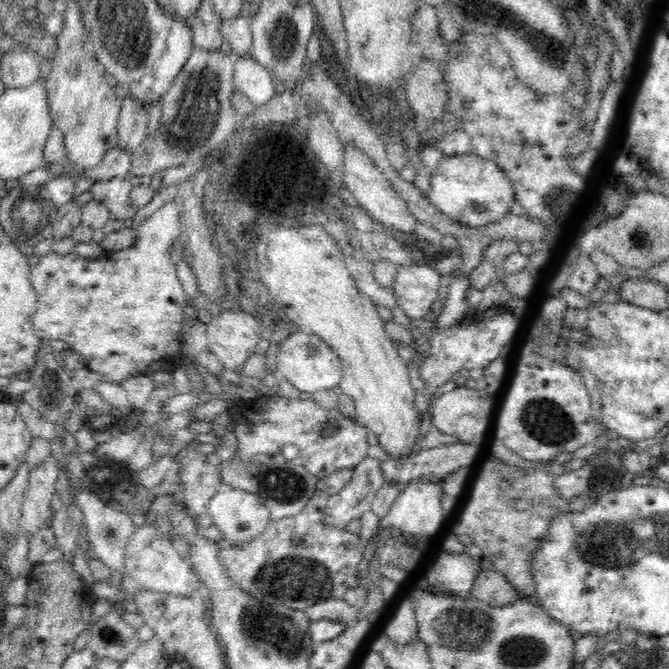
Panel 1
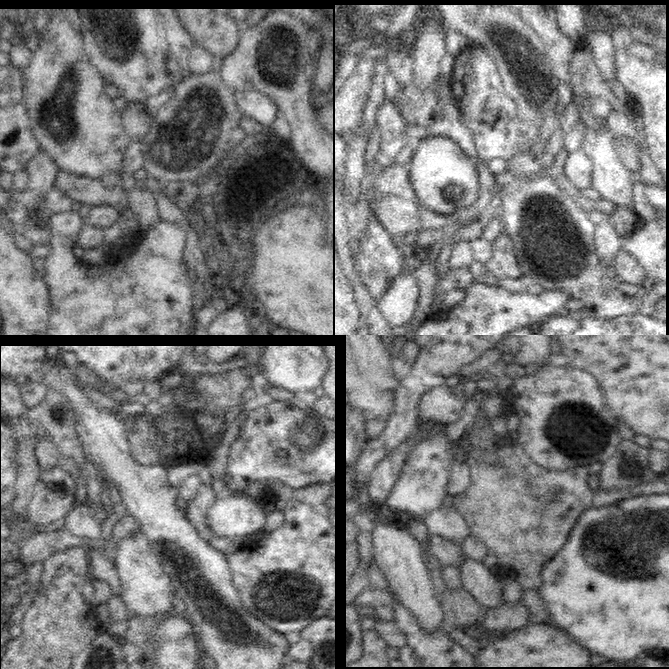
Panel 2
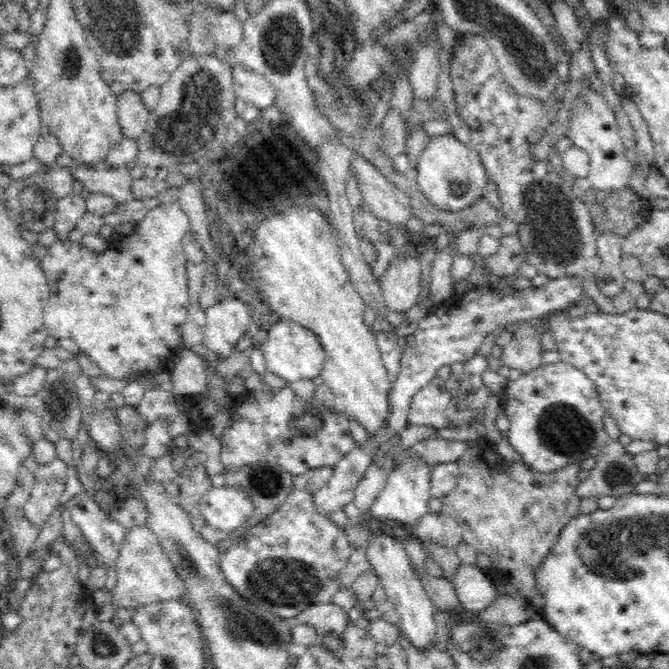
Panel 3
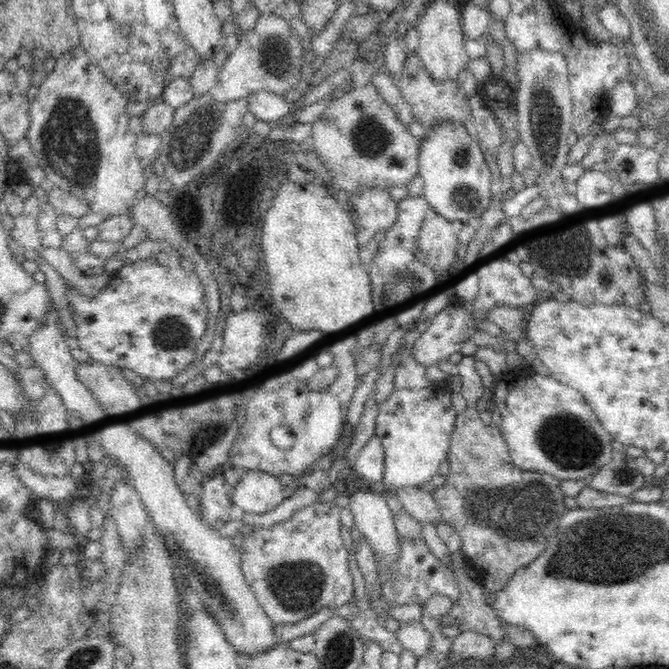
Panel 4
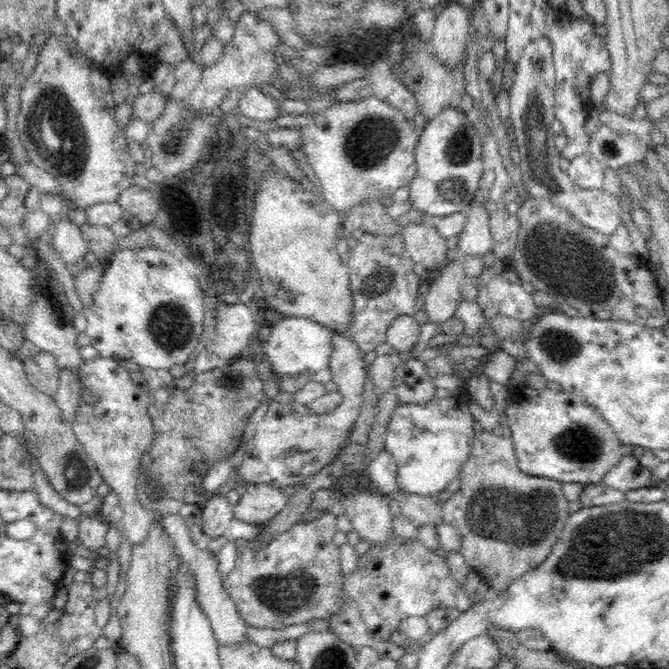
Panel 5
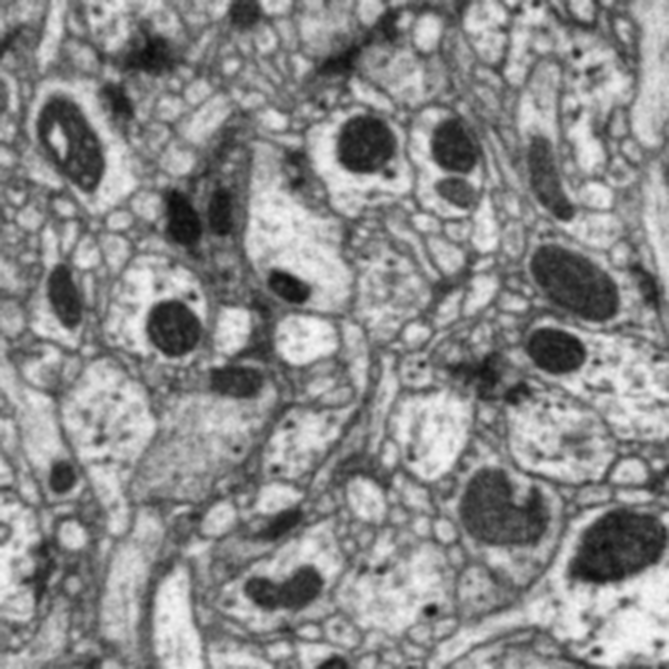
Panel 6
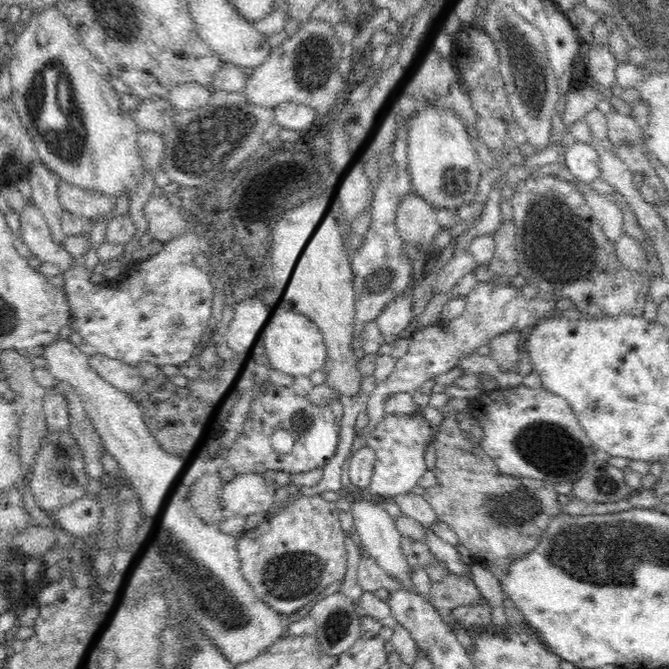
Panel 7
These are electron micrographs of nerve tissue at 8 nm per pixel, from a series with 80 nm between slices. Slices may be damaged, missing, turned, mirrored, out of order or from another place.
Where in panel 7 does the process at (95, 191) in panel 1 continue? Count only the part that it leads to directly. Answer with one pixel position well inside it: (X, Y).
(72, 200)

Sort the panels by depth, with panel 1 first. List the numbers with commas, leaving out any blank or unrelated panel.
1, 3, 2, 7, 4, 5, 6

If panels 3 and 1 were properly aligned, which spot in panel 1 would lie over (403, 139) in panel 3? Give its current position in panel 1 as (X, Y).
(409, 152)

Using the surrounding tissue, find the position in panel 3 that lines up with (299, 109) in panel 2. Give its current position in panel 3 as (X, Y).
(301, 100)

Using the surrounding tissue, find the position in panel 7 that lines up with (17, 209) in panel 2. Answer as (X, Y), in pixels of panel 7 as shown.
(28, 225)

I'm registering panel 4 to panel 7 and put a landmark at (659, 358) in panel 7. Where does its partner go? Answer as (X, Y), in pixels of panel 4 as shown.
(659, 343)

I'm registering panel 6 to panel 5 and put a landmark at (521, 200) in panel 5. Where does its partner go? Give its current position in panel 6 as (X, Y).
(525, 210)

